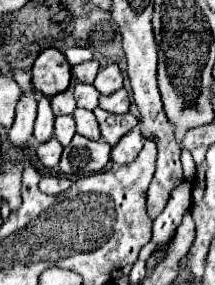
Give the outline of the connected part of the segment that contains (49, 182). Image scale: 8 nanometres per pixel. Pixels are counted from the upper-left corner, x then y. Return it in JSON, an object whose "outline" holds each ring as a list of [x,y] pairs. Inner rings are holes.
{"outline":[[[41,177],[41,181],[39,181],[39,189],[47,195],[59,195],[69,185],[71,185],[71,181],[67,177]]]}

